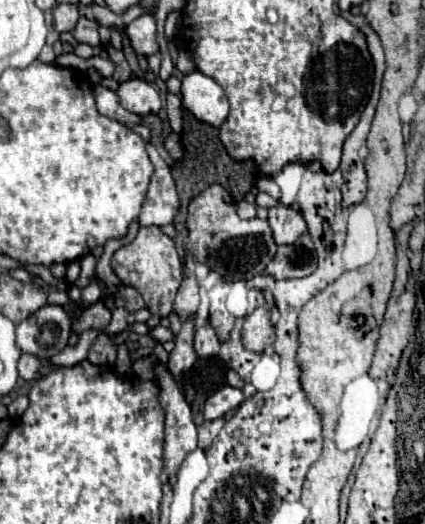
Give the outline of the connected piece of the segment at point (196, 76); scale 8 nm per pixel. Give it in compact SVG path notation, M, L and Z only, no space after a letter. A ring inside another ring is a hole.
M194 71L182 79L182 103L200 121L214 127L220 127L230 113L230 103L222 87L200 71Z

